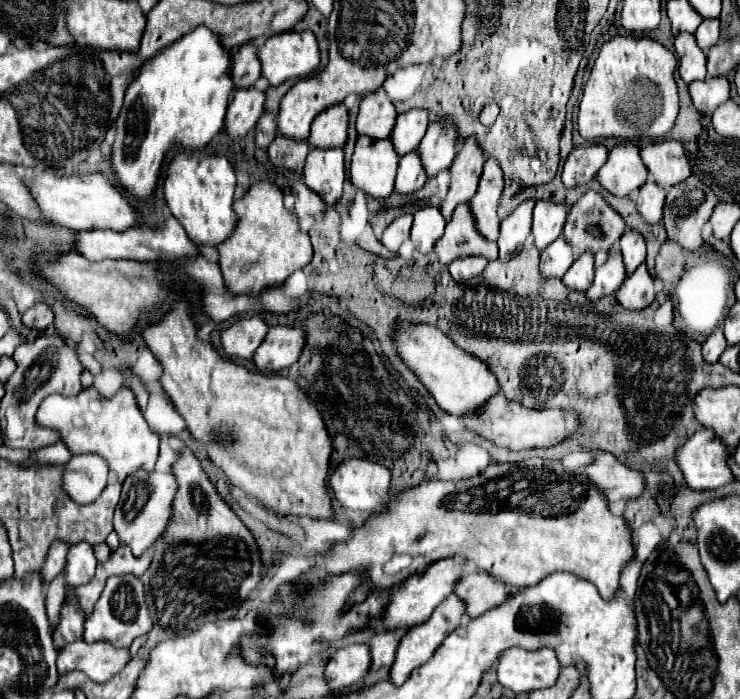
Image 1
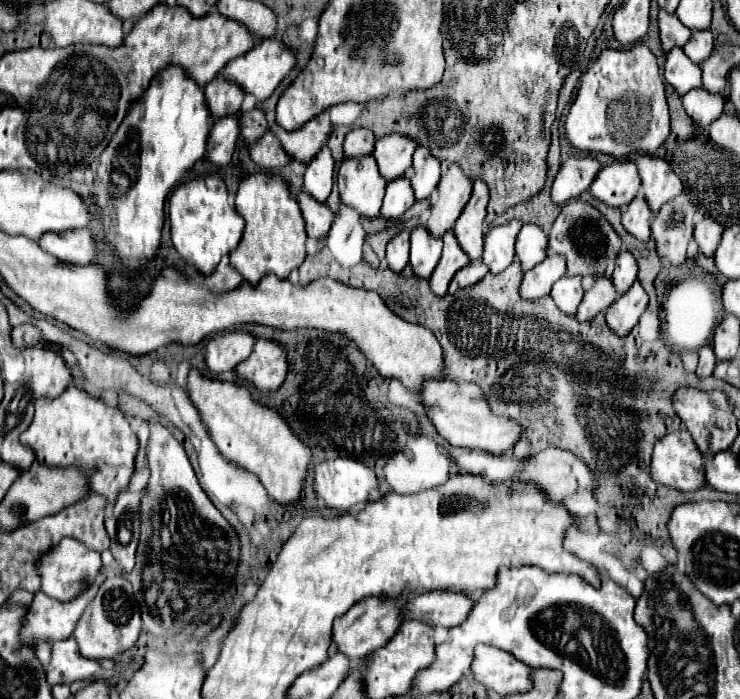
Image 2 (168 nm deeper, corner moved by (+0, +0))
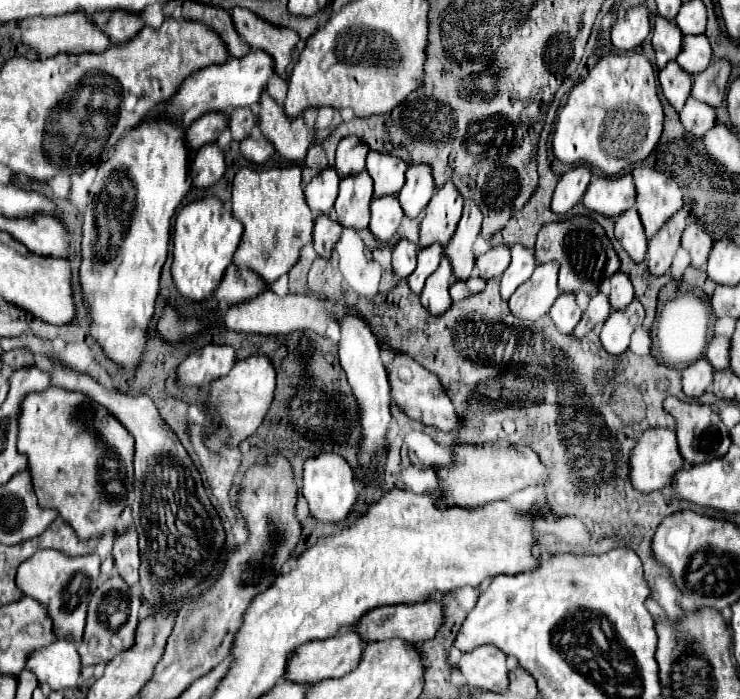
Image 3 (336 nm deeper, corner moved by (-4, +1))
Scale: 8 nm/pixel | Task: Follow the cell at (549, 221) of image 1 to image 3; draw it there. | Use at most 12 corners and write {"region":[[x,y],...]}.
{"region":[[511,247],[511,263],[501,279],[509,299],[535,271],[535,249]]}

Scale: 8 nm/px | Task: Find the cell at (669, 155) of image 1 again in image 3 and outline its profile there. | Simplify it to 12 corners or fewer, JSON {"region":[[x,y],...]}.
{"region":[[633,169],[635,209],[651,239],[681,209],[681,189],[665,173]]}

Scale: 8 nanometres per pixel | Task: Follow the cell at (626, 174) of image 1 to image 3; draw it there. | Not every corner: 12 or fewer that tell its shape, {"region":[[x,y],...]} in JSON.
{"region":[[631,173],[595,177],[583,205],[617,217],[635,205]]}

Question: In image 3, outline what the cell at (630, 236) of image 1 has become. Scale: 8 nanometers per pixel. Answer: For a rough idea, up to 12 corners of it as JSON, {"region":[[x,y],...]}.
{"region":[[617,271],[611,277],[611,307],[623,309],[635,297],[631,279]]}

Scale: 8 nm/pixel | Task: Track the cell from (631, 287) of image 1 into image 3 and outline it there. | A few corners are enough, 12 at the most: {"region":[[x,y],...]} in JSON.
{"region":[[637,299],[611,311],[601,327],[601,343],[611,355],[627,351],[629,337],[643,325]]}

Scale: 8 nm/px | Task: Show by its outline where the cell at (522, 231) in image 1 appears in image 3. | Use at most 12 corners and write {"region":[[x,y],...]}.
{"region":[[491,247],[477,257],[477,275],[499,277],[511,263],[511,247]]}

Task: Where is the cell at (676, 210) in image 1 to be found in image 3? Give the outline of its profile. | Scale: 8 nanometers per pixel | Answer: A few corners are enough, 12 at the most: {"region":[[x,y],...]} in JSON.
{"region":[[681,209],[649,239],[647,263],[665,275],[681,247],[687,213]]}

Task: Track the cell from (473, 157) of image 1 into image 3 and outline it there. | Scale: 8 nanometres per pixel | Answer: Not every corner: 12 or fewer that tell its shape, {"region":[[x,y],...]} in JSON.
{"region":[[437,189],[421,221],[419,247],[449,243],[461,219],[461,191]]}

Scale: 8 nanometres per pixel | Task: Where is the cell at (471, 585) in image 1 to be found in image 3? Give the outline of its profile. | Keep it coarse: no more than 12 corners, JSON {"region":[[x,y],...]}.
{"region":[[439,601],[377,607],[361,617],[365,641],[433,639],[445,623]]}

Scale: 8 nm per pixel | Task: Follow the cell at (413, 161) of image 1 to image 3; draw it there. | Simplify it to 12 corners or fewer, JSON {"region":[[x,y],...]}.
{"region":[[397,195],[371,203],[369,229],[389,241],[403,221]]}

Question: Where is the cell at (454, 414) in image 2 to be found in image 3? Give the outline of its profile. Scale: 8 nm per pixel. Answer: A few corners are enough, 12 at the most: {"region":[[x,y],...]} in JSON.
{"region":[[407,353],[387,363],[393,401],[415,421],[459,431],[465,421],[439,377]]}

